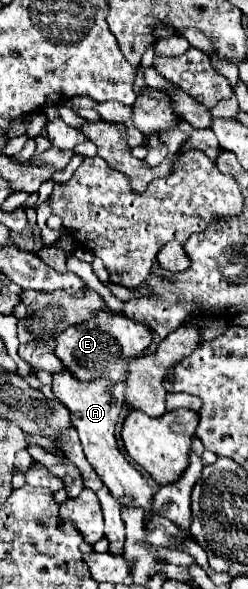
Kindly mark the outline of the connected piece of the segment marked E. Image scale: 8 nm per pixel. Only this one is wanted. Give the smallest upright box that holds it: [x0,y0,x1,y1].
[55,312,151,380]

